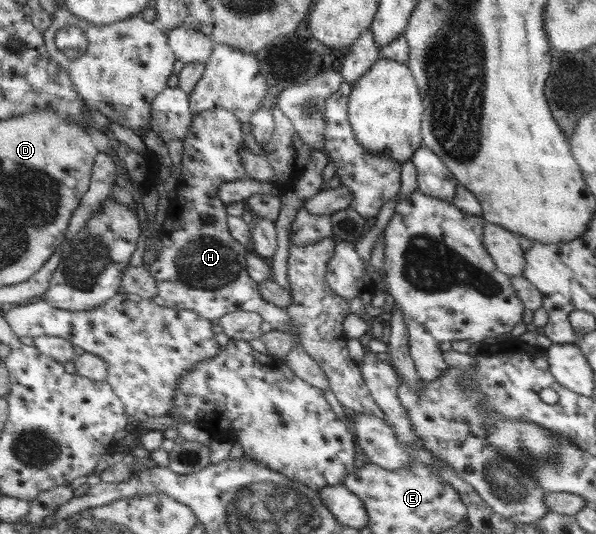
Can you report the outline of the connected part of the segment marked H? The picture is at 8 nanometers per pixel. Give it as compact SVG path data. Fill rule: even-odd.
M225 108L194 113L191 130L182 141L182 170L175 189L176 195L170 203L166 216L160 220L159 224L162 240L161 253L150 264L151 274L155 277L157 290L159 290L152 301L167 308L195 311L199 313L199 316L207 317L207 320L211 321L220 320L225 314L238 310L258 312L273 330L286 331L299 336L295 330L293 317L286 309L268 301L260 291L260 283L250 277L247 266L249 246L241 244L230 234L228 224L230 214L220 196L220 188L227 182L250 178L239 155L239 148L244 138L241 123L233 112Z

